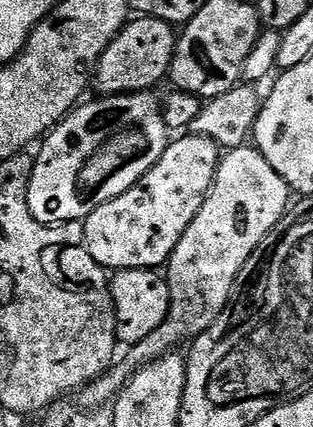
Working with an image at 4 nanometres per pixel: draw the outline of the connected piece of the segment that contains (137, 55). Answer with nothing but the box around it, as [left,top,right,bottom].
[94,17,178,96]

